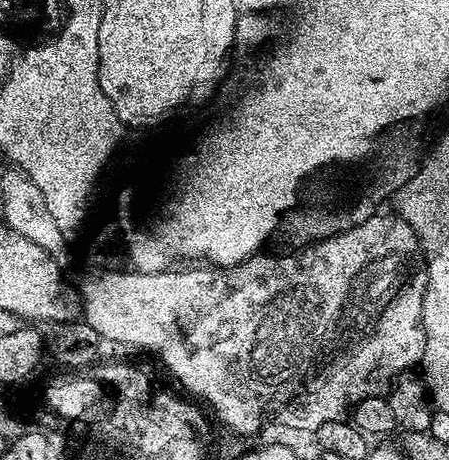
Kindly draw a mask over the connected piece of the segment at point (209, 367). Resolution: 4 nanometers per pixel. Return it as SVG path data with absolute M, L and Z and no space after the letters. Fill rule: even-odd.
M375 212L373 217L358 221L356 227L348 227L341 229L340 232L334 233L330 237L324 237L321 241L313 242L305 247L299 248L297 251L286 251L283 257L262 257L263 255L255 255L249 257L246 261L241 261L239 265L231 265L229 267L178 267L173 271L165 273L140 273L137 271L125 271L121 273L118 269L106 269L103 273L86 273L82 277L82 289L80 288L80 313L87 325L92 327L92 331L97 333L103 342L115 341L118 345L131 345L134 349L143 349L146 353L151 353L154 357L162 360L162 365L187 389L187 394L193 395L199 402L207 401L214 408L214 413L219 417L221 424L225 428L234 425L237 429L254 429L262 418L268 422L278 422L288 427L306 428L317 431L324 423L332 423L333 421L343 420L364 399L369 397L381 397L394 384L400 374L413 370L415 366L422 360L422 303L424 301L424 291L426 290L426 261L422 258L422 249L418 246L414 232L408 223L404 223L404 219L395 215L393 212L382 213Z

